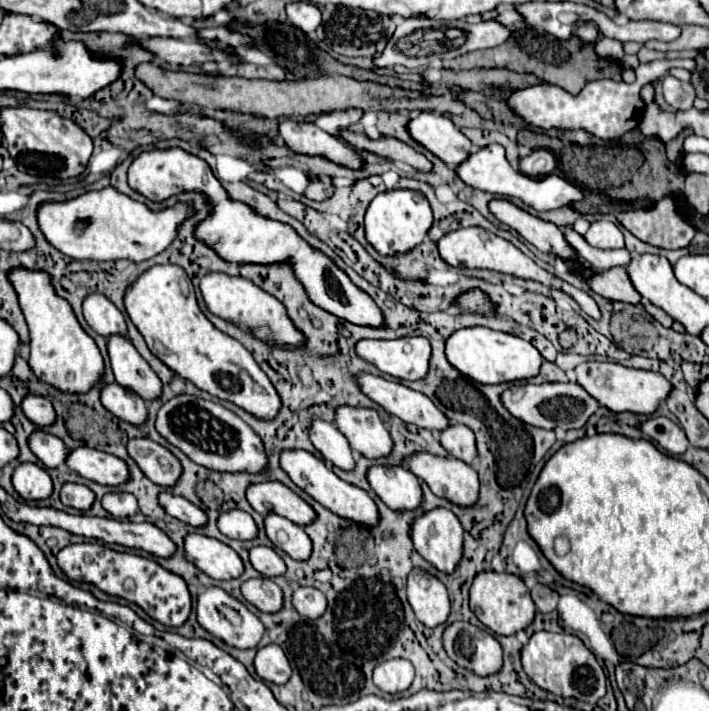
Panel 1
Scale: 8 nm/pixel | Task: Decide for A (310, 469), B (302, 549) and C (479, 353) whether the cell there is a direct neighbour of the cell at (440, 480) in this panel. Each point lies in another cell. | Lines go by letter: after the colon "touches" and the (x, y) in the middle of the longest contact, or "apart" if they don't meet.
A: apart
B: apart
C: apart

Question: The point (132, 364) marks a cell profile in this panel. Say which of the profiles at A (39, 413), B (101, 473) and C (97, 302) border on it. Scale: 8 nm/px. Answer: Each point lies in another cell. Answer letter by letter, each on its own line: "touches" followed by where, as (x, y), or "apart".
A: apart
B: apart
C: touches (117, 334)

